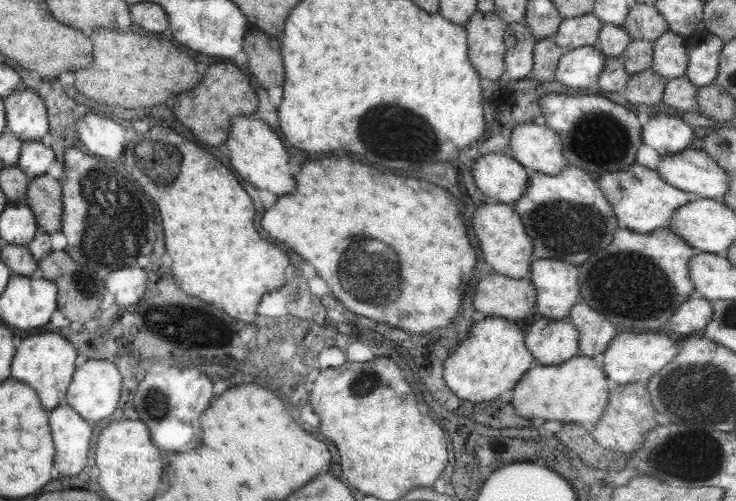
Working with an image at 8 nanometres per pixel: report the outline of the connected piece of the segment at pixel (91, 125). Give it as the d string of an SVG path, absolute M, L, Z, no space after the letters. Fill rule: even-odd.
M87 114L77 120L75 130L77 140L96 156L119 158L125 150L125 142L129 142L129 136L125 136L119 124L95 114Z

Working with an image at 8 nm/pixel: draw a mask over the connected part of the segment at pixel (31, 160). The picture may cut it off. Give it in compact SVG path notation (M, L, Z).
M25 140L21 142L16 166L31 179L46 174L45 170L53 160L53 151L47 146L47 140Z

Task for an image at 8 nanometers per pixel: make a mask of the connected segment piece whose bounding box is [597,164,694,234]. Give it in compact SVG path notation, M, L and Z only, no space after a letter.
M633 164L627 172L603 174L601 180L597 182L597 187L611 205L619 227L639 232L639 234L667 228L675 209L694 199L690 193L668 186L667 182L663 182L663 179L659 178L657 170L646 168L640 164Z

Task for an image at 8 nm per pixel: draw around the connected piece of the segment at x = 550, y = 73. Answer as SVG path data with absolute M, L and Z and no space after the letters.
M551 38L539 39L533 45L533 64L529 76L537 82L553 80L555 69L565 50Z

